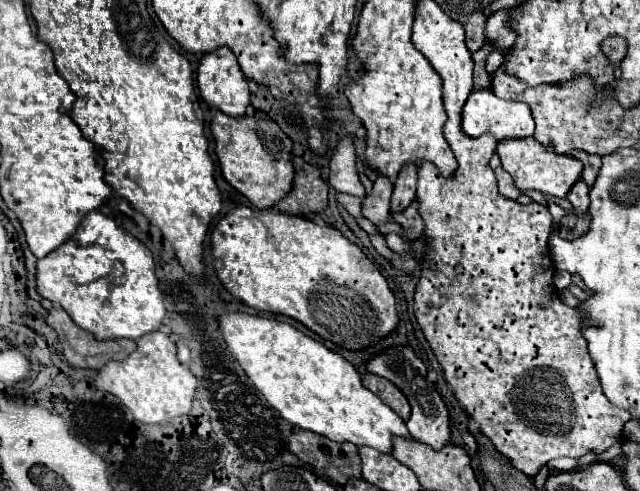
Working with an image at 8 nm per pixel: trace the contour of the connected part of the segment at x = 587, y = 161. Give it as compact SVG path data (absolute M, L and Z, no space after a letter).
M581 150L571 152L571 156L579 158L583 162L583 180L587 182L587 186L591 188L595 184L595 178L599 174L599 166L601 166L601 156L599 154L587 154Z

